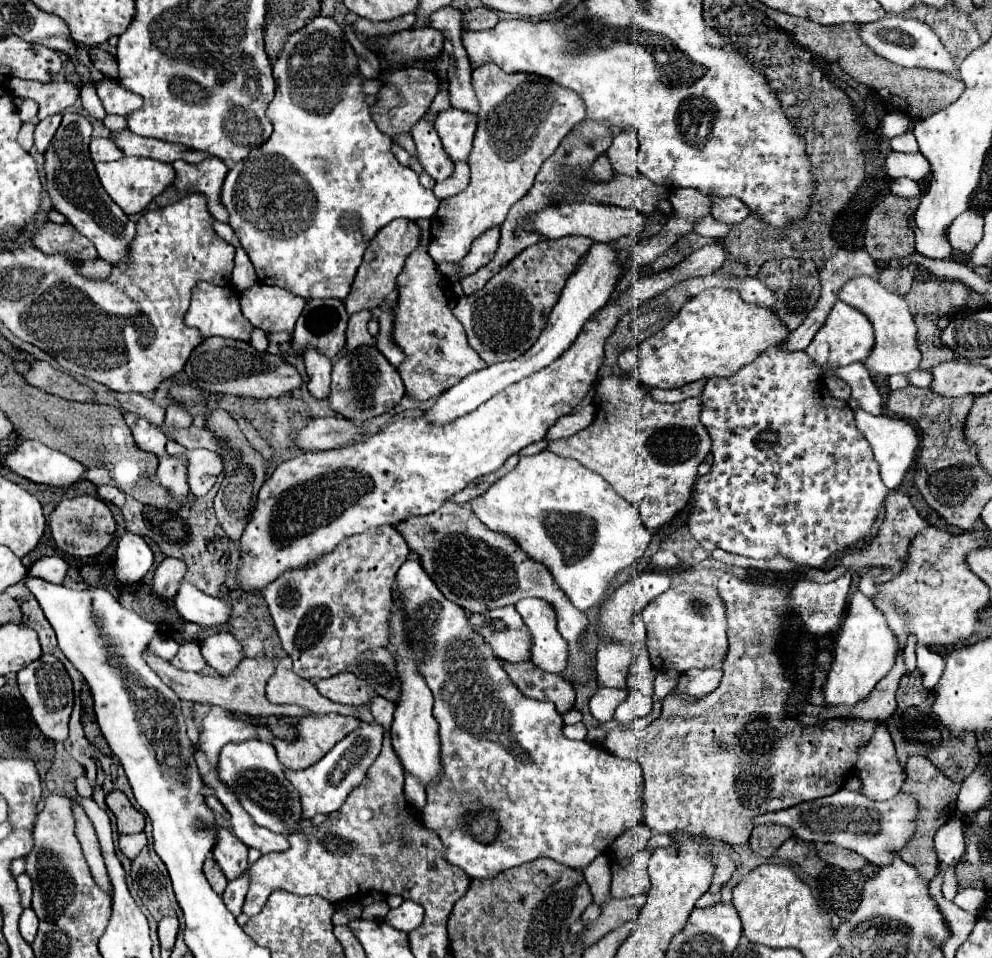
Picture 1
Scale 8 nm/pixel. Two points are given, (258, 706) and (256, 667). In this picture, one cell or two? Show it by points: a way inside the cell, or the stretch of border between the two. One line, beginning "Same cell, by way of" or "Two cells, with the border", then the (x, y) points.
Same cell, by way of (258, 703), (249, 690)

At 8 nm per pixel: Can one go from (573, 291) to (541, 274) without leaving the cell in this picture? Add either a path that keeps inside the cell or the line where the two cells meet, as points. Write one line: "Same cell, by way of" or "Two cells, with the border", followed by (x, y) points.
Two cells, with the border (540, 335), (548, 323), (554, 306), (558, 303), (560, 294), (566, 285), (566, 280), (577, 268)

